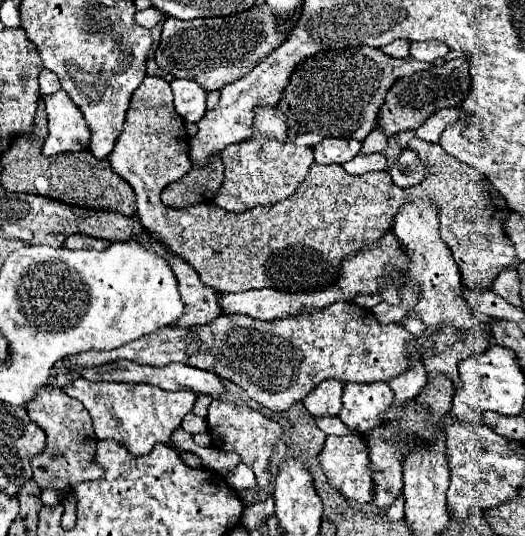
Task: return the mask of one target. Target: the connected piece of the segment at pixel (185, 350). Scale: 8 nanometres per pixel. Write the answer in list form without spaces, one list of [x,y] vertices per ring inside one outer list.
[[[333,303],[313,313],[305,315],[289,315],[277,321],[257,321],[249,315],[219,315],[209,325],[199,327],[177,327],[167,325],[165,329],[157,329],[137,341],[129,341],[129,345],[121,345],[121,349],[111,349],[109,353],[79,353],[73,357],[65,357],[65,365],[71,369],[85,369],[91,365],[105,365],[107,361],[127,359],[143,365],[169,365],[169,363],[187,363],[197,369],[213,371],[219,377],[237,383],[241,389],[249,393],[253,401],[271,409],[271,411],[287,411],[297,401],[307,397],[321,381],[337,379],[341,383],[371,383],[371,381],[389,381],[395,375],[407,369],[409,351],[407,341],[411,335],[401,325],[383,325],[379,323],[371,311],[361,309],[355,303]]]

